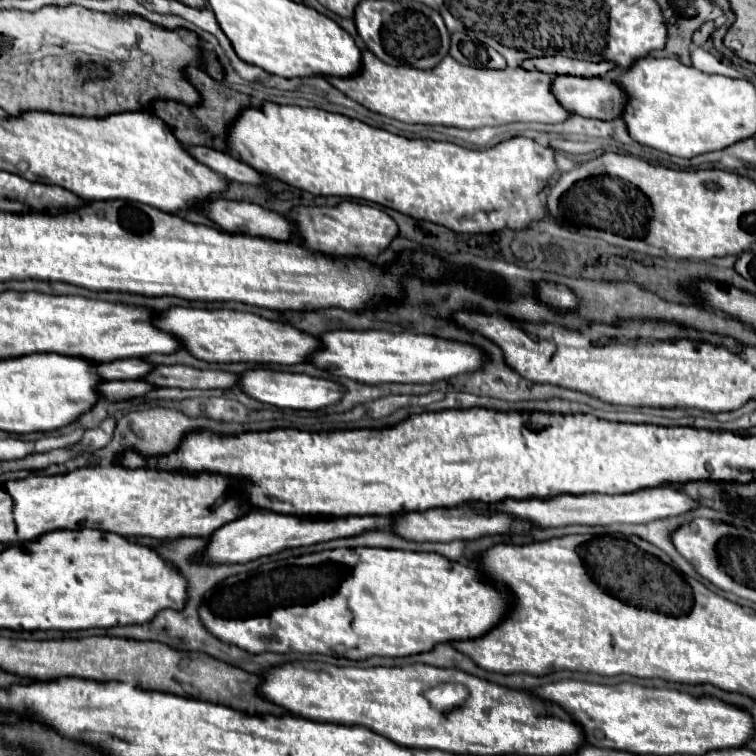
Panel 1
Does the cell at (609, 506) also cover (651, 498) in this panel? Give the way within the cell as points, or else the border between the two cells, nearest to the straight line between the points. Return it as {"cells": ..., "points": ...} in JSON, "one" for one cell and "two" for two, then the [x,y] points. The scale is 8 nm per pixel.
{"cells":"one","points":[[630,501]]}

